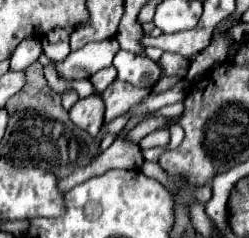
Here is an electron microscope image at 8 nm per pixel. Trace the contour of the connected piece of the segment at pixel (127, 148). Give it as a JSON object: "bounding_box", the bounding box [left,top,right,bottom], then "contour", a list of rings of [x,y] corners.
{"bounding_box":[58,133,144,191],"contour":[[[122,133],[120,137],[116,137],[116,141],[104,151],[100,153],[100,157],[96,161],[92,161],[88,167],[76,169],[72,175],[60,179],[58,187],[62,191],[70,191],[72,187],[80,185],[82,181],[102,175],[110,169],[140,169],[144,163],[144,155],[142,155],[142,147],[138,143],[132,143],[128,139],[128,133]]]}

